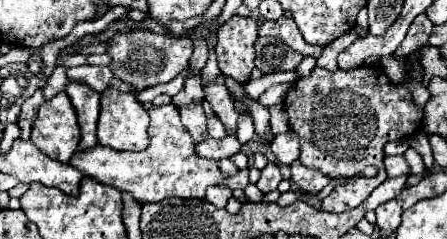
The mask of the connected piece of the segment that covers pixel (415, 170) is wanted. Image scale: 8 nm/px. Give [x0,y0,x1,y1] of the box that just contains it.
[404,147,425,175]

